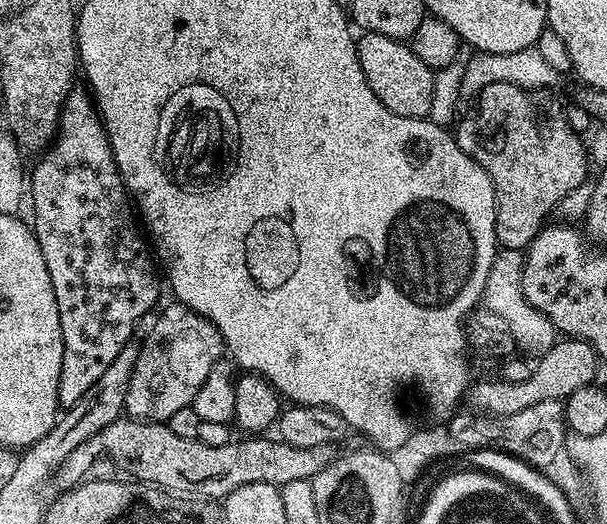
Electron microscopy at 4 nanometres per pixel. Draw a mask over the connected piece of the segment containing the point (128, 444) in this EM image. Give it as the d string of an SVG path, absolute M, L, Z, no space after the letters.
M121 418L110 422L110 426L94 434L78 450L74 450L58 469L60 488L74 487L78 478L91 473L98 453L109 452L124 467L138 472L138 478L160 484L172 492L191 494L194 497L223 498L229 496L238 486L250 482L266 482L281 485L286 482L311 480L334 459L331 447L299 448L285 444L279 438L233 438L226 446L206 446L200 439L178 438L167 423Z

